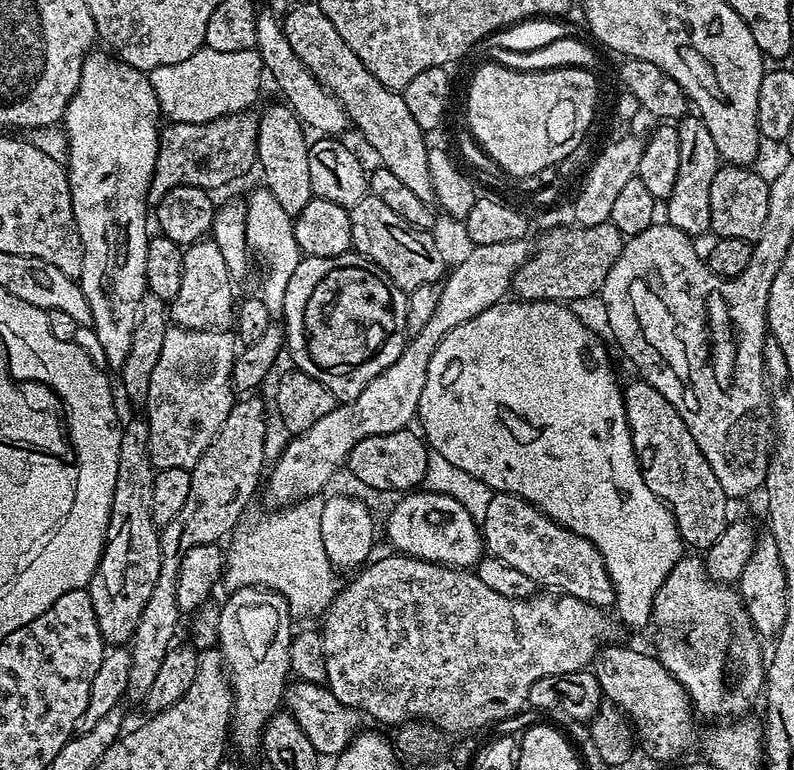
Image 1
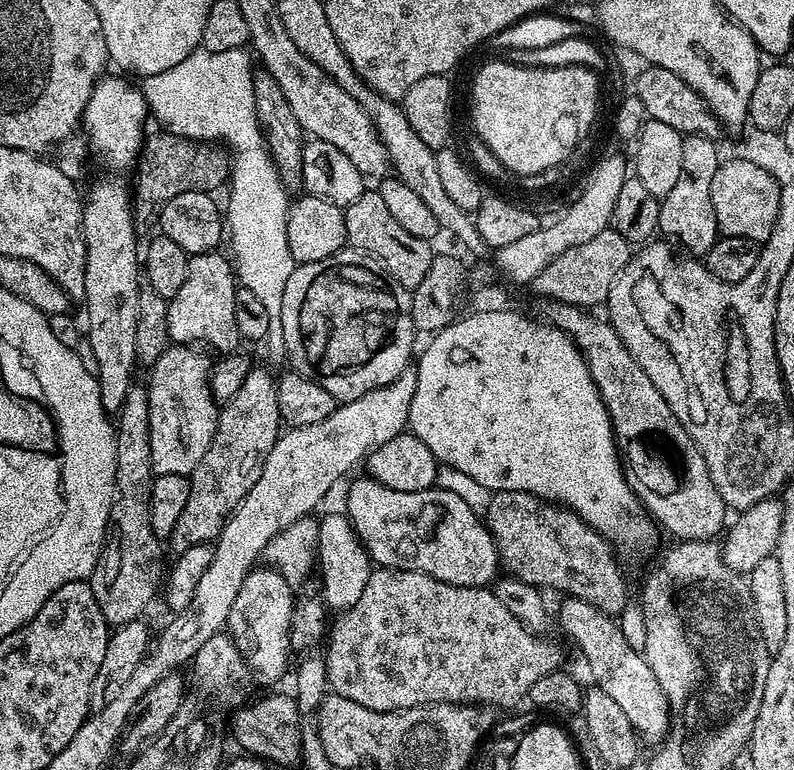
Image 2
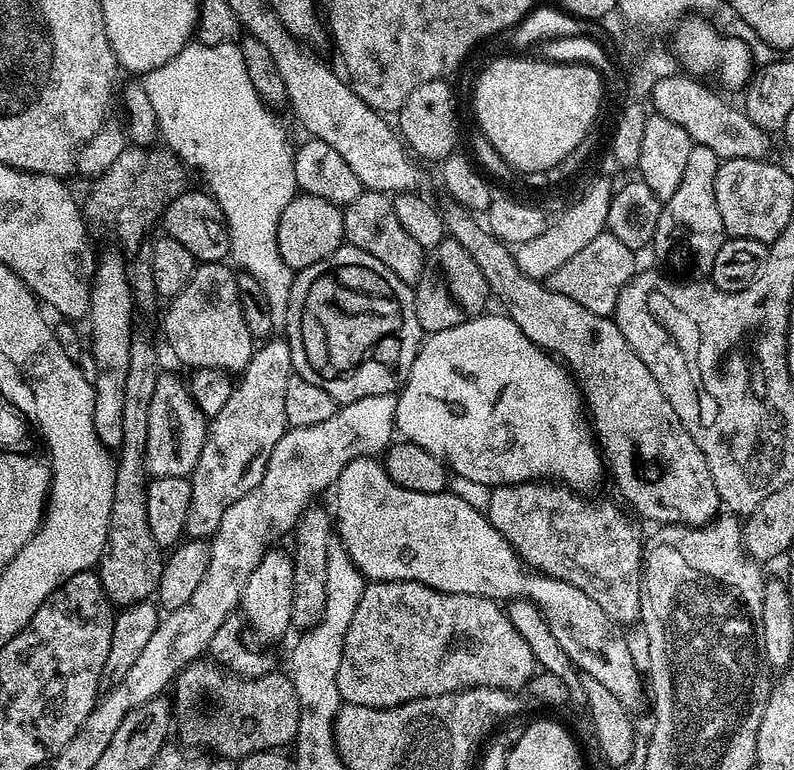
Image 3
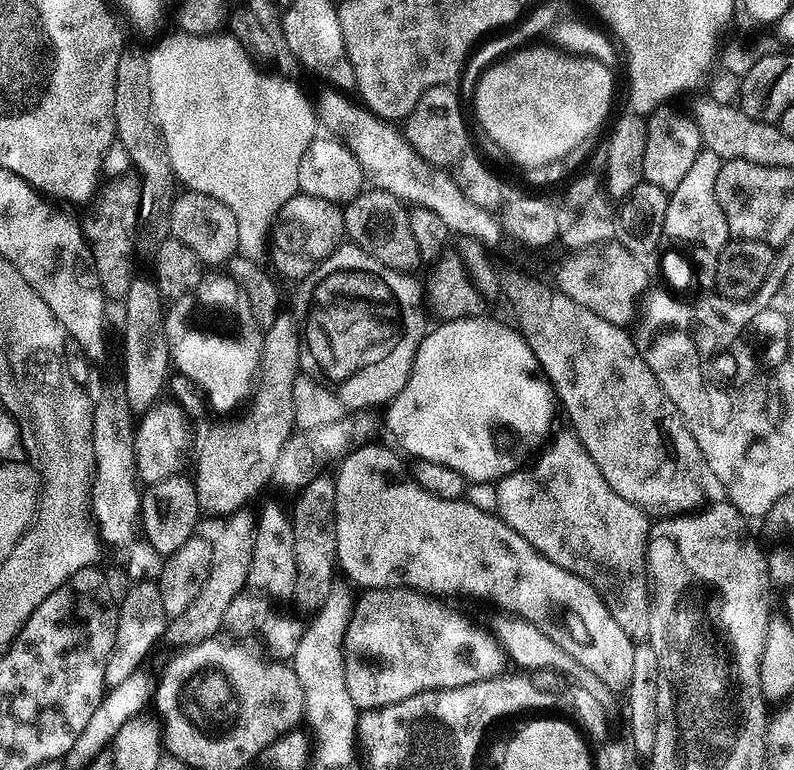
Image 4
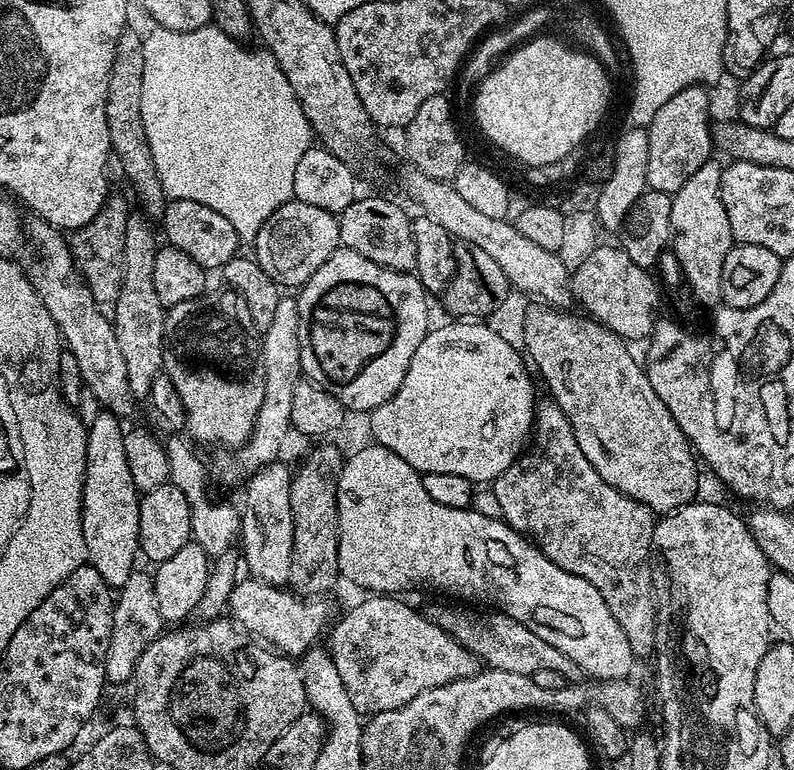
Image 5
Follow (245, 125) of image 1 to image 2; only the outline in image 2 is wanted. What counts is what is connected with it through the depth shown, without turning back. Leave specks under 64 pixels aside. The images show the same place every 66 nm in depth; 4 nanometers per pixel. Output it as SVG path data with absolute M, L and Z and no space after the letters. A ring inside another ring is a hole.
M160 130L156 140L160 144L145 143L140 153L138 167L135 169L137 188L134 188L136 203L134 216L140 222L143 222L151 212L153 215L154 208L148 204L153 206L165 204L170 202L170 198L174 198L174 194L183 192L212 194L215 193L215 188L226 180L226 160L225 157L224 160L220 157L219 147L208 142L192 142L186 146L183 139L167 130Z

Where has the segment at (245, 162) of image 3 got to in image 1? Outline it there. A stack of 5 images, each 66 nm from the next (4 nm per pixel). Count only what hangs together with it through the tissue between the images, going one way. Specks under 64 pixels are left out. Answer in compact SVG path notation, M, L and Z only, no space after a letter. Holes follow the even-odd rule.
M203 47L190 54L186 62L158 66L147 73L161 113L177 124L211 124L222 116L251 109L260 88L260 76L262 65L255 48L223 52ZM260 186L257 192L252 192L246 196L246 242L253 253L260 255L260 260L264 263L264 289L262 295L266 306L273 314L279 313L284 307L284 295L286 294L286 282L290 282L290 274L298 270L298 262L302 258L302 253L298 242L294 238L292 230L293 217L278 206L278 198L270 194L268 189Z

